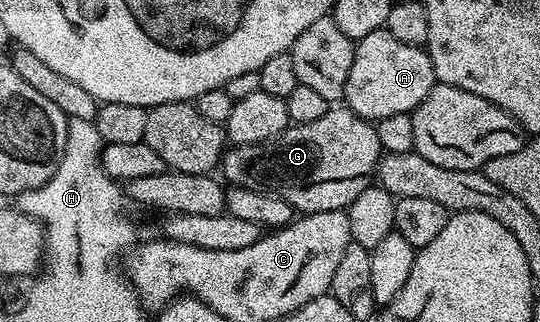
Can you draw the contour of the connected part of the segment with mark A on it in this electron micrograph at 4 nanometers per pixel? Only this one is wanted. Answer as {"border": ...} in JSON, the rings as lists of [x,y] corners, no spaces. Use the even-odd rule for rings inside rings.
{"border":[[[382,29],[356,40],[343,103],[356,115],[370,121],[395,117],[395,113],[408,115],[437,84],[437,74],[431,65],[428,50],[407,45],[387,29]]]}

